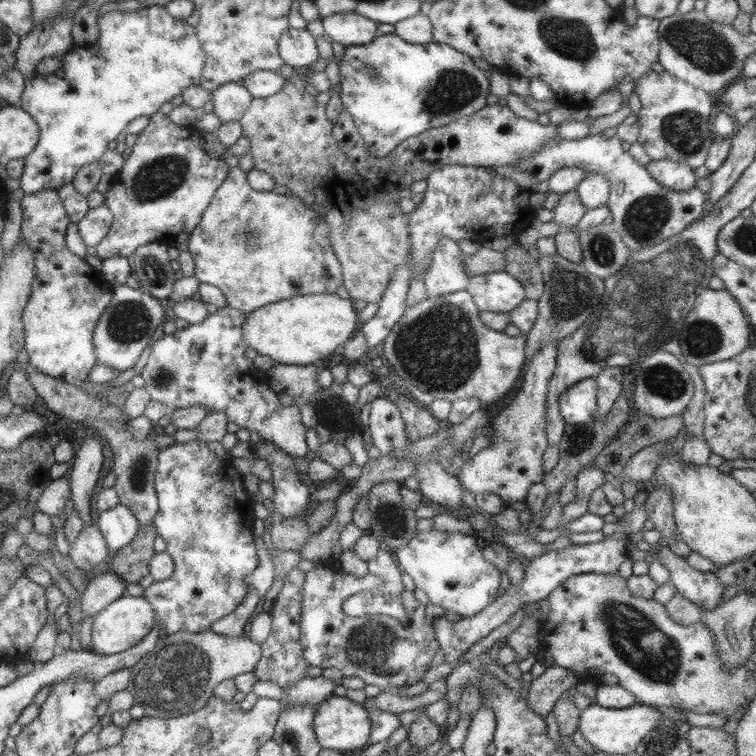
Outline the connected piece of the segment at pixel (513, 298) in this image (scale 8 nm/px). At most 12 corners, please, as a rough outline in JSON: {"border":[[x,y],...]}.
{"border":[[505,271],[470,276],[479,311],[508,313],[525,299]]}

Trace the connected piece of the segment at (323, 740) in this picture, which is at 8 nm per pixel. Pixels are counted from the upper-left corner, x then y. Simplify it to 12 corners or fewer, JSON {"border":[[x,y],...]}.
{"border":[[331,695],[316,706],[321,748],[345,754],[369,739],[367,708]]}

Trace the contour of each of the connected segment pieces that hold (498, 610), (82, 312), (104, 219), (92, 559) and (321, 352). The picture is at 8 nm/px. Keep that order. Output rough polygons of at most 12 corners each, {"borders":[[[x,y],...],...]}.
{"borders":[[[627,514],[603,540],[532,558],[523,580],[458,622],[437,614],[434,638],[457,662],[568,577],[611,574],[629,558]],[[56,189],[23,194],[34,370],[82,388],[112,285],[67,249]],[[105,203],[90,208],[77,224],[87,246],[109,232],[112,215]],[[87,523],[68,551],[84,575],[107,558],[105,539]],[[295,295],[247,313],[247,348],[274,364],[336,358],[353,300]]]}

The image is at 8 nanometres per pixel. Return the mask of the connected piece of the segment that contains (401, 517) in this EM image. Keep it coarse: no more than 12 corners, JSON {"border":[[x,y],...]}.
{"border":[[400,481],[367,493],[367,531],[391,552],[413,538],[418,520]]}

